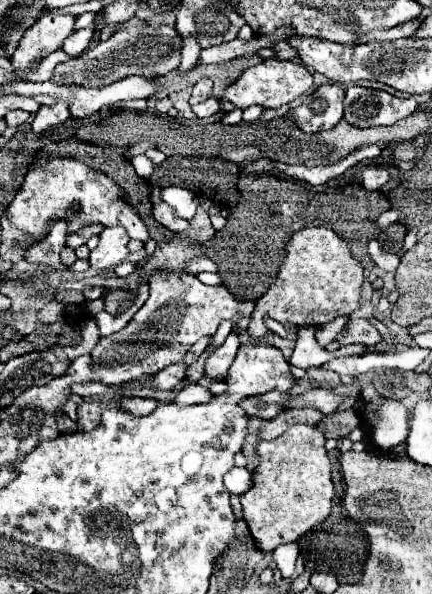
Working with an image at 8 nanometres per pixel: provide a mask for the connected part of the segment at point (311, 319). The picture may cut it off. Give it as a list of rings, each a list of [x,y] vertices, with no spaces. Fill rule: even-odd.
[[[329,228],[299,230],[287,244],[287,256],[275,282],[257,300],[247,332],[255,340],[269,336],[271,330],[263,324],[263,316],[267,314],[277,322],[289,322],[293,326],[319,326],[331,322],[337,316],[351,314],[359,306],[361,280],[361,264],[355,262],[341,236]]]

